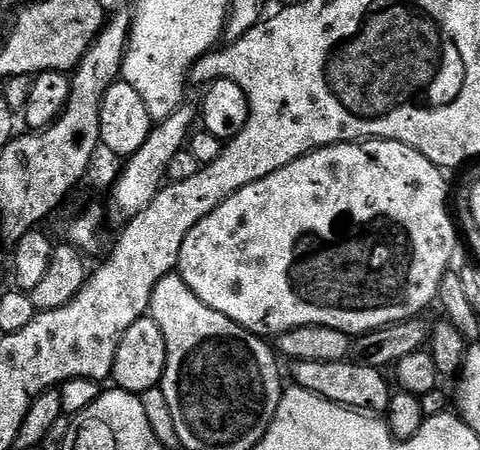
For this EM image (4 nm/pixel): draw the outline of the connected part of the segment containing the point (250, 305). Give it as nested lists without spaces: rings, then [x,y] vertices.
[[[395,140],[343,142],[310,152],[296,162],[268,174],[268,178],[260,178],[260,182],[244,186],[239,192],[220,202],[220,206],[216,206],[216,210],[212,210],[208,218],[194,227],[188,238],[184,238],[180,261],[182,281],[193,290],[196,298],[200,298],[200,302],[204,302],[204,306],[212,306],[212,310],[224,314],[224,318],[232,318],[232,322],[236,322],[241,328],[263,338],[277,338],[300,326],[332,326],[332,330],[340,330],[357,338],[380,326],[421,317],[422,311],[430,303],[433,305],[437,301],[442,280],[453,265],[450,263],[454,260],[454,247],[460,244],[460,232],[456,227],[455,217],[451,209],[450,212],[446,209],[446,180],[442,176],[445,176],[443,169],[424,158],[424,154]]]

